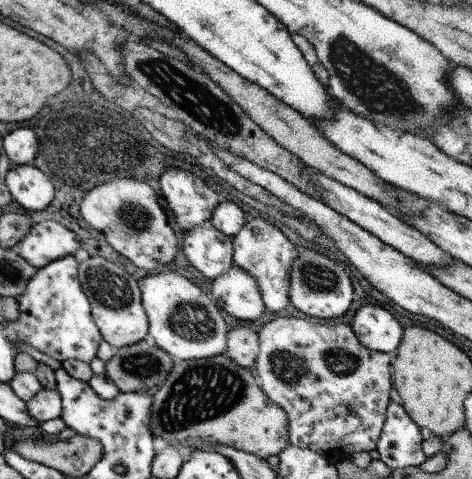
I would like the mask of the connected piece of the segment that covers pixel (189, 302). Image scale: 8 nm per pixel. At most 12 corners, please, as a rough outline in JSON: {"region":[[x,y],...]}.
{"region":[[176,272],[148,274],[141,304],[174,362],[226,354],[228,326]]}

